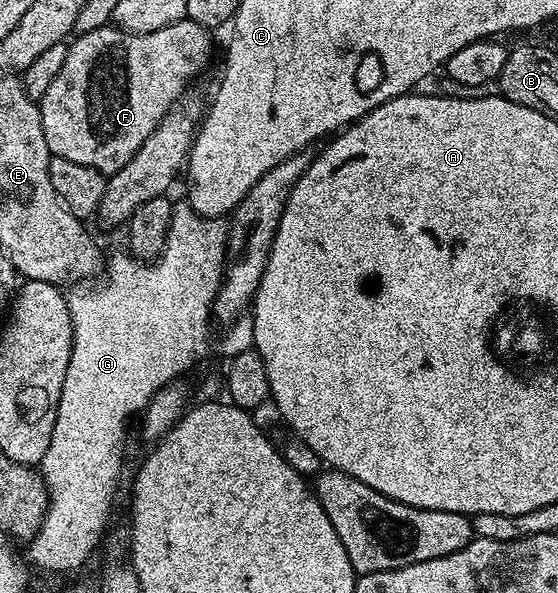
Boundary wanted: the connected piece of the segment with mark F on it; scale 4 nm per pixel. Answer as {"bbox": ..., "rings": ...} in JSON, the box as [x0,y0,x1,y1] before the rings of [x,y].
{"bbox":[38,17,211,177],"rings":[[[184,17],[173,25],[165,25],[165,29],[153,29],[153,33],[133,33],[108,25],[78,36],[76,43],[72,42],[67,48],[61,73],[53,77],[53,85],[49,85],[43,98],[38,100],[45,145],[49,145],[52,156],[77,161],[77,165],[89,165],[108,177],[129,165],[133,153],[145,145],[171,106],[190,88],[187,86],[191,79],[206,69],[211,59],[211,35],[208,28]]]}

